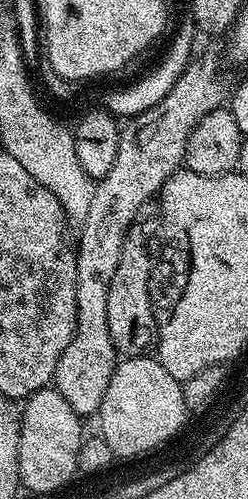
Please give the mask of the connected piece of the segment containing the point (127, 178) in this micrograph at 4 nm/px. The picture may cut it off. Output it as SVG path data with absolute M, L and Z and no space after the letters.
M202 57L191 60L175 85L158 105L150 110L136 114L129 118L120 129L120 147L116 151L116 163L112 163L112 171L108 171L106 177L101 178L94 186L92 195L92 207L88 207L88 215L80 222L82 238L76 241L76 331L64 347L64 355L54 368L53 388L57 389L64 399L76 411L78 416L86 419L88 415L97 414L102 408L104 391L108 391L108 383L114 374L114 367L120 357L112 343L112 335L108 331L108 287L112 283L112 275L116 275L116 267L120 263L120 255L124 247L124 239L128 227L140 216L144 206L151 204L150 196L161 194L162 185L172 174L183 168L186 160L186 144L200 119L208 115L208 111L219 108L223 104L222 89L214 78L214 72L218 65L210 57Z

